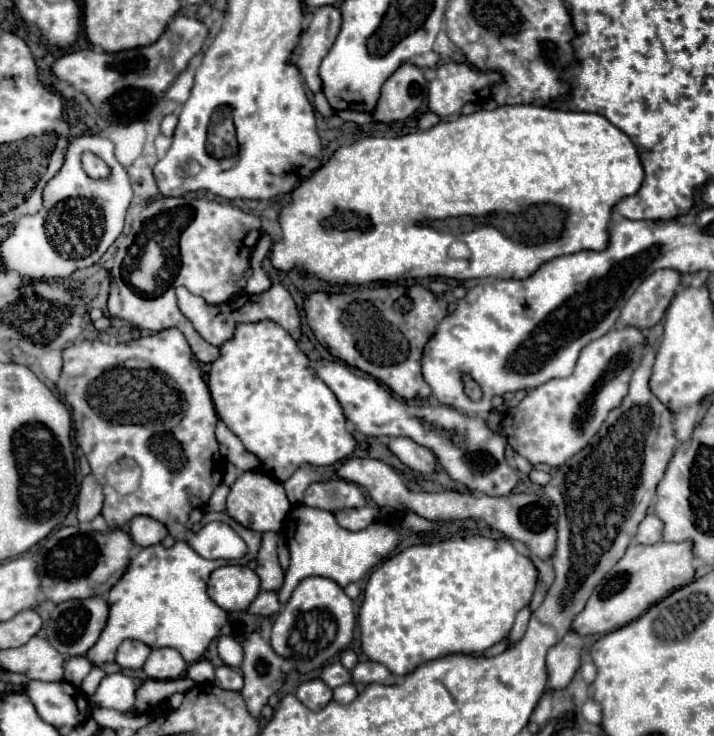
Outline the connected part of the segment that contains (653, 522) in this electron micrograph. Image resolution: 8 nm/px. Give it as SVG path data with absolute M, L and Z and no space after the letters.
M647 515L641 525L639 525L639 531L635 535L635 543L641 543L641 545L653 545L653 543L659 543L661 541L661 519L657 515Z

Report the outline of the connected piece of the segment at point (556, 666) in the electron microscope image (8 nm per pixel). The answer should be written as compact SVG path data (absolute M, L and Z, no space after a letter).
M569 631L555 647L549 649L545 667L547 667L547 683L553 691L565 689L573 681L573 675L579 669L581 645L583 639L577 633Z

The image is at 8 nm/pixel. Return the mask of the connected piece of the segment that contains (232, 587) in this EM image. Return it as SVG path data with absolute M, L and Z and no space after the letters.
M225 565L211 573L207 593L225 611L245 611L259 593L259 577L247 565Z

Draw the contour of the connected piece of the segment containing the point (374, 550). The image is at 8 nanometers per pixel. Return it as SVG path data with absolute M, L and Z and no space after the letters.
M295 505L289 511L289 517L283 527L283 537L289 543L291 553L291 573L285 575L285 583L279 589L279 601L285 605L293 593L293 589L299 585L301 579L311 575L321 575L337 581L341 587L359 581L373 569L377 563L381 563L399 543L397 529L391 527L387 521L377 519L367 529L361 531L347 531L337 525L333 513L321 511L321 509L309 509L305 505Z

